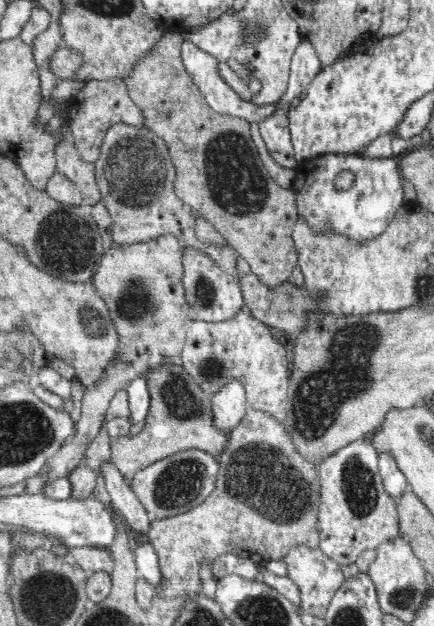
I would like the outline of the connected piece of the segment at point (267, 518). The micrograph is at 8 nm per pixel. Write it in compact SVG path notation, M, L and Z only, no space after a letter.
M248 407L244 419L230 431L226 449L217 459L219 469L214 491L204 503L187 513L151 520L150 535L146 539L158 555L158 564L165 580L153 586L154 597L170 599L185 594L202 594L199 567L203 561L208 561L212 567L218 557L233 554L252 562L268 563L283 559L296 545L306 545L311 549L320 546L317 529L319 470L296 450L284 424L268 413Z

